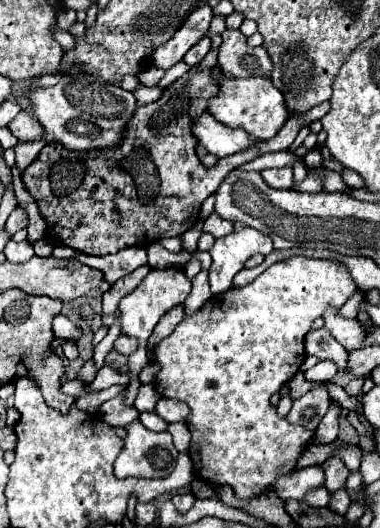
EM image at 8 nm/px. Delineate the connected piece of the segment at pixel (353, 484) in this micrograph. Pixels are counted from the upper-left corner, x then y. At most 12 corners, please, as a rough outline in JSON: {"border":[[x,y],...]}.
{"border":[[351,471],[345,487],[351,499],[357,501],[357,491],[361,489],[359,471]]}

